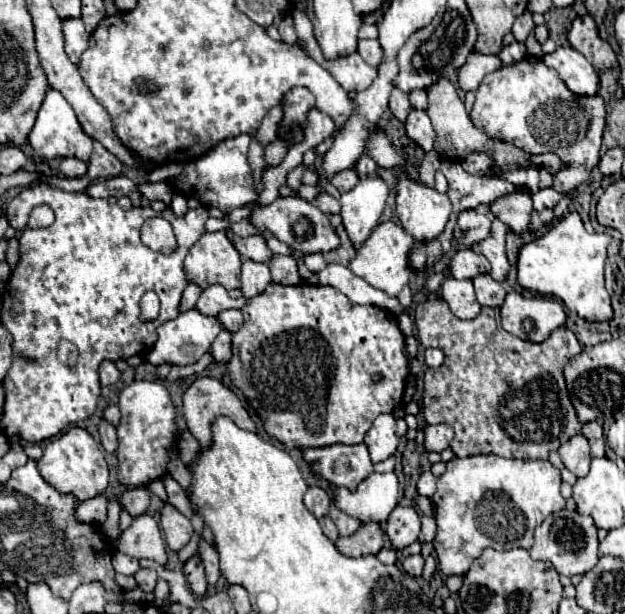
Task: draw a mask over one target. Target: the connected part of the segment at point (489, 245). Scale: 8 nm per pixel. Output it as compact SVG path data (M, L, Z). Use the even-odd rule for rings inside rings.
M491 217L491 233L487 239L483 239L479 245L473 245L471 249L479 255L485 255L491 263L491 277L497 281L505 281L505 275L509 271L509 261L505 255L505 235L509 231L509 227L501 221L497 221L497 217Z

